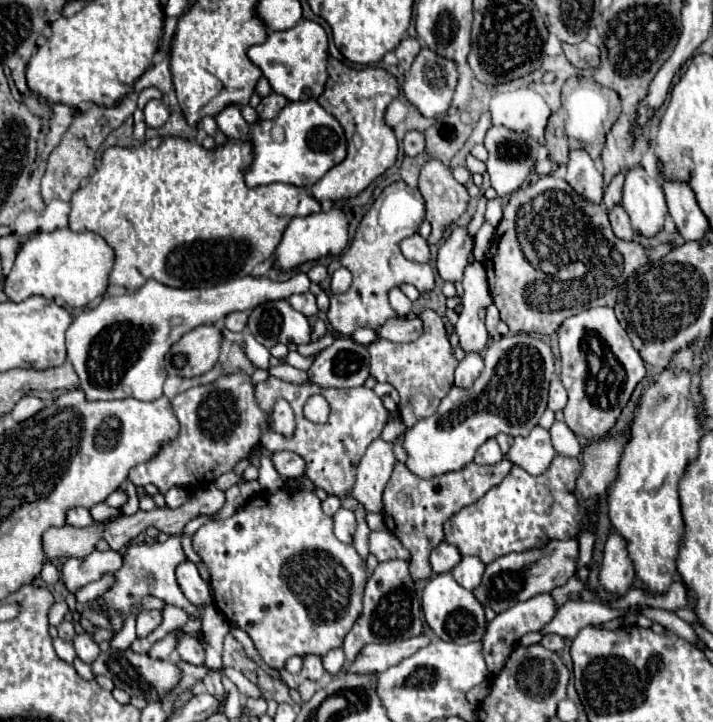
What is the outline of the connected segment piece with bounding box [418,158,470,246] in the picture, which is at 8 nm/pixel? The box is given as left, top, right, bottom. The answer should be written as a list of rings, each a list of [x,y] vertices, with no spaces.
[[[434,158],[434,160],[428,160],[428,162],[424,164],[424,168],[420,170],[418,190],[420,190],[422,198],[426,200],[426,220],[432,224],[432,232],[430,232],[430,236],[426,238],[426,242],[428,242],[430,246],[434,246],[434,244],[438,244],[438,242],[442,240],[444,230],[450,228],[450,226],[466,212],[466,208],[468,208],[468,204],[470,204],[470,194],[468,194],[468,190],[466,190],[460,182],[454,180],[452,168],[446,166],[444,162],[436,160],[436,158]]]

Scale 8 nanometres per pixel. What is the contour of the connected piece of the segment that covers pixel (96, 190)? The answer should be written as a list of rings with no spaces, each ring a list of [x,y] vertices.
[[[178,136],[150,138],[138,148],[110,146],[102,154],[98,170],[90,176],[86,188],[74,192],[70,204],[70,228],[74,232],[98,232],[116,254],[110,274],[110,284],[122,284],[128,290],[138,290],[146,280],[154,278],[174,288],[204,288],[230,278],[248,276],[252,268],[274,254],[282,240],[288,222],[294,216],[308,216],[320,210],[304,188],[292,184],[268,184],[250,188],[244,182],[244,172],[254,160],[250,140],[232,140],[206,150],[196,140]]]

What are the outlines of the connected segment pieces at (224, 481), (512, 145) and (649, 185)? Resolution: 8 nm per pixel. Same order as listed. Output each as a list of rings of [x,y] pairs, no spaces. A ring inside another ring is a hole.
[[[226,472],[226,474],[222,474],[220,478],[216,478],[216,480],[214,480],[214,486],[216,486],[218,490],[226,492],[226,490],[228,490],[230,486],[234,486],[238,480],[240,480],[240,478],[238,478],[234,472]]]
[[[492,126],[486,134],[484,146],[488,148],[486,168],[488,168],[488,174],[490,174],[492,188],[498,192],[498,196],[510,196],[526,180],[528,172],[534,168],[540,144],[526,134],[516,134],[512,130],[504,128],[504,126]]]
[[[642,166],[632,168],[626,174],[622,208],[630,216],[632,228],[640,236],[652,238],[664,228],[668,210],[662,186],[658,180],[650,178]]]

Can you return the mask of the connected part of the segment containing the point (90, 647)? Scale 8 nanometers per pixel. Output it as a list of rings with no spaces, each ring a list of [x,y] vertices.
[[[82,632],[82,634],[76,634],[74,636],[74,648],[76,648],[76,654],[80,660],[84,660],[86,664],[94,662],[100,648],[98,648],[98,642],[88,634],[88,632]]]

